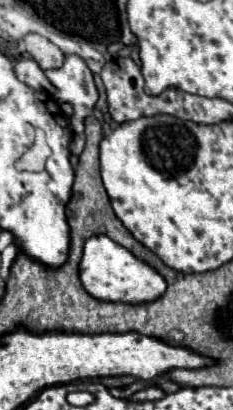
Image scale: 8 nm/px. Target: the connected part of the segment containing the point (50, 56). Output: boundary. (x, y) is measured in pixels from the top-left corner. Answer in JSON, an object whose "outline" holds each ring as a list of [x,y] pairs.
{"outline":[[[27,34],[23,38],[23,44],[25,44],[25,50],[33,56],[33,60],[39,62],[39,66],[43,70],[59,68],[63,64],[63,60],[65,60],[65,54],[51,40],[47,40],[45,36]]]}

